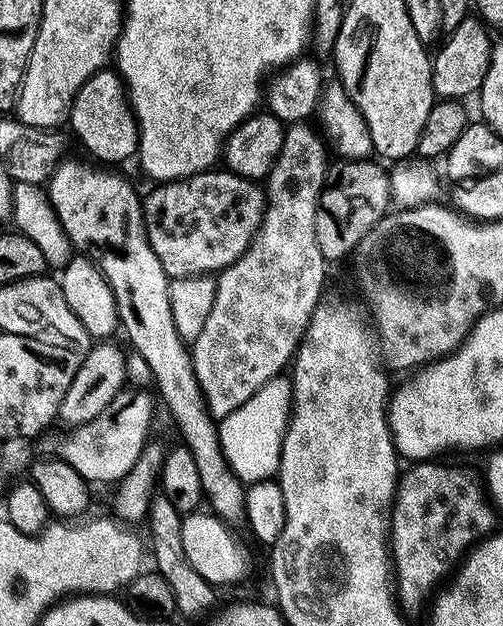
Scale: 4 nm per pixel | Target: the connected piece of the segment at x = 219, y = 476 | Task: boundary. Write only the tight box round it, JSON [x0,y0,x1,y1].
[46,159,246,527]

